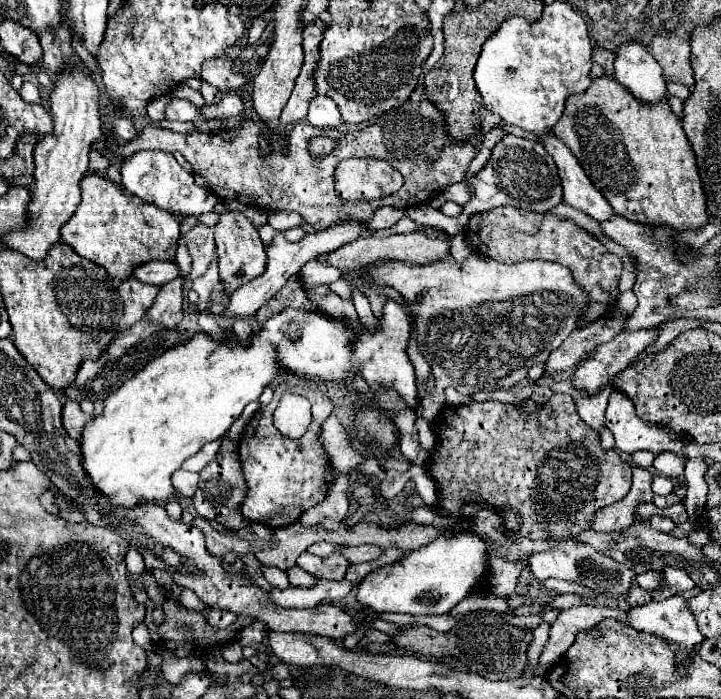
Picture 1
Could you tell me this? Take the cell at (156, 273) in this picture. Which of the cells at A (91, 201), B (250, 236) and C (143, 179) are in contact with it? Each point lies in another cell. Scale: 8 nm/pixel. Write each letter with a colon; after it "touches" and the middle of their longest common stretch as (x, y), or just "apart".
A: touches (150, 261)
B: apart
C: apart

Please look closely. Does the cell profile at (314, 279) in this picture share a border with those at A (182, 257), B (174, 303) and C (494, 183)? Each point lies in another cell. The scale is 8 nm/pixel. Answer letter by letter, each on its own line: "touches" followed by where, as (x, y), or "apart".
A: apart
B: apart
C: apart

